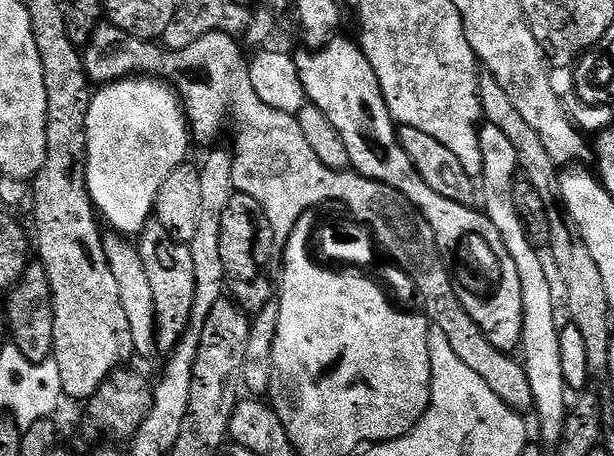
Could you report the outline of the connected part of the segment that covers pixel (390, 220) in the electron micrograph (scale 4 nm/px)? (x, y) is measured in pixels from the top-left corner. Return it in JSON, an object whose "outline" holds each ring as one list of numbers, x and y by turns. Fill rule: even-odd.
{"outline":[[102,22,91,34,89,43,84,45,83,59,85,73,97,86,113,84,116,80,133,78,138,74,148,74,150,77,164,80,180,96,181,107,184,108,185,116,189,119,189,130,196,143,198,140,201,144,210,143,209,145,212,145,214,143,212,140,224,130,225,119,229,116,230,122,233,123,234,134,241,136,241,162,239,158,239,174,234,175,233,187,236,191,255,198,255,202,263,206,267,214,267,222,271,222,274,253,284,253,299,218,308,208,317,208,320,204,330,203,346,209,354,220,373,233,376,243,384,251,386,248,393,255,394,262,405,271,406,278,413,283,413,288,417,291,417,300,421,303,422,308,420,311,432,327,443,330,447,342,451,342,451,350,455,350,455,355,470,370,475,370,475,374,479,374,479,378,483,378,483,382,487,382,487,386,491,386,491,390,499,394,499,398,506,406,513,409,514,412,528,413,533,407,533,395,531,394,531,382,527,382,524,363,510,353,500,352,495,346,491,346,491,342,485,336,485,331,478,326,475,318,471,318,471,314,463,310,463,302,459,302,453,289,449,267,445,265,445,259,441,257,441,251,435,242,435,230,431,230,425,215,408,198,399,194,399,190,383,182,361,176,352,170,336,172,323,166,323,162,315,158,315,152,308,145,303,130,299,130,297,117,267,106,267,102,263,102,263,98,255,94,255,86,251,86,249,60,241,53,242,45,238,44,225,33,225,30,218,30,211,34,203,34,199,42,185,47,184,50,171,52,160,43,140,40,119,30,114,24]]}

